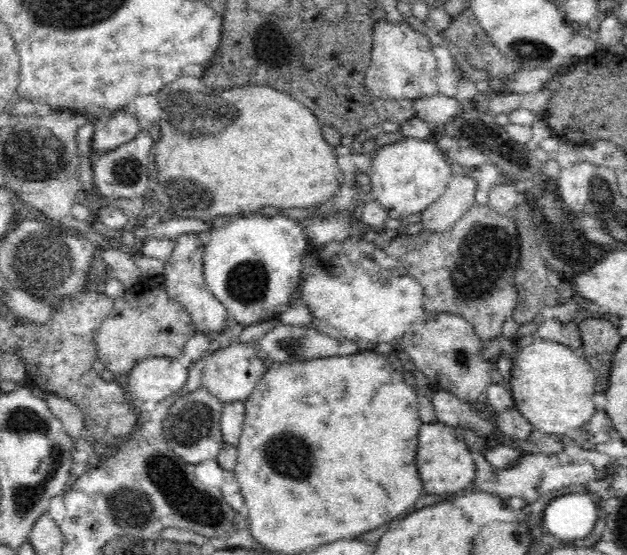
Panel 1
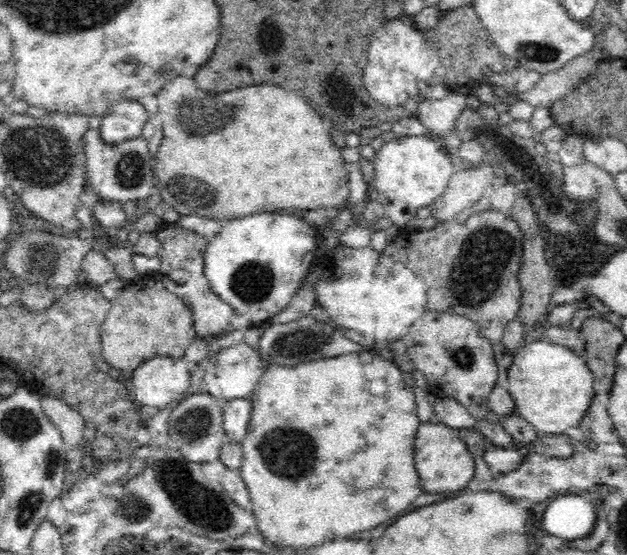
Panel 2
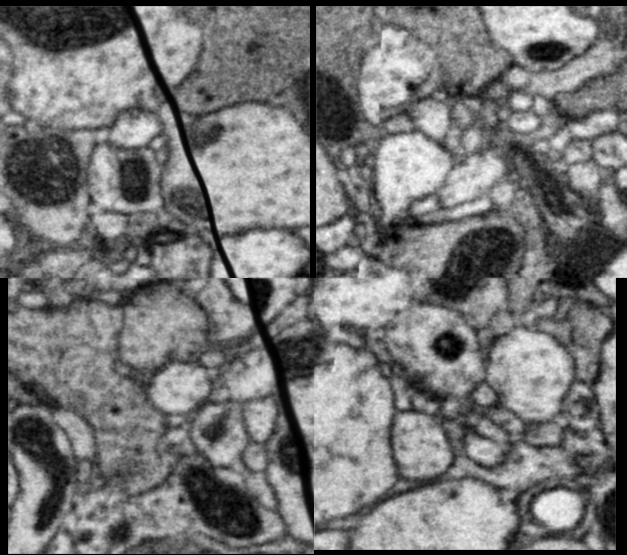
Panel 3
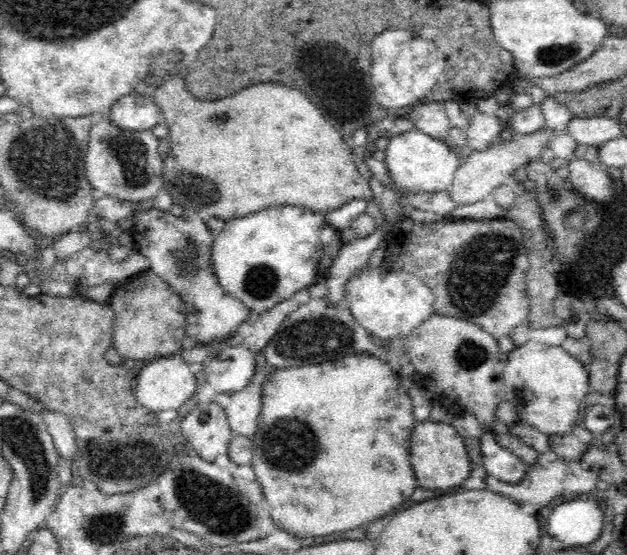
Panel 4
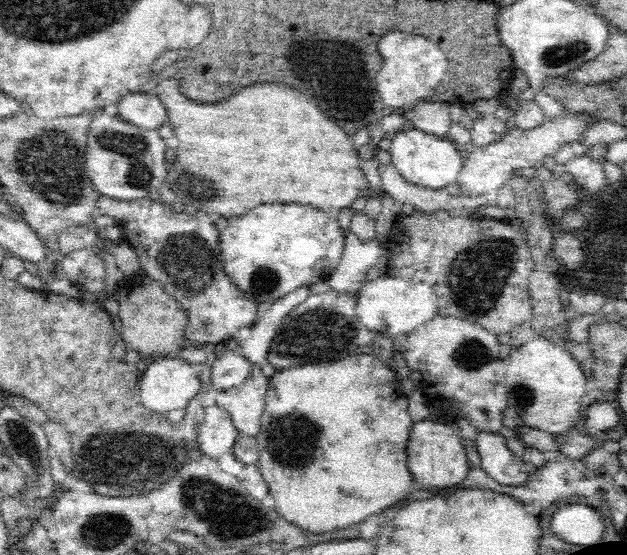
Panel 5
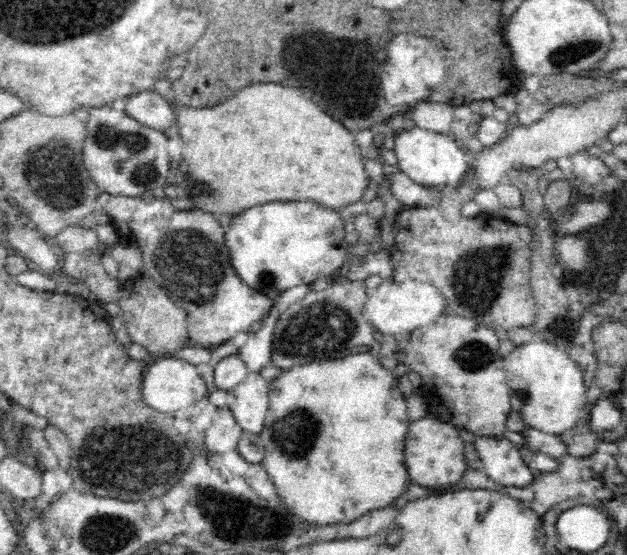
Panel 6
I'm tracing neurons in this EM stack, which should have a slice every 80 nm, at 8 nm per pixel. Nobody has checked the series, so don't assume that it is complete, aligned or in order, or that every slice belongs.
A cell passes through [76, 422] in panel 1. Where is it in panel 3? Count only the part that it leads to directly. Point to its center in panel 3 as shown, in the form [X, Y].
[81, 434]

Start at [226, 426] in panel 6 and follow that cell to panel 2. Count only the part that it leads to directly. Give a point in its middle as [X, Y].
[196, 429]

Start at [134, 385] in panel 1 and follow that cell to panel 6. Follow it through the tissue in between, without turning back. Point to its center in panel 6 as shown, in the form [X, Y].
[172, 385]

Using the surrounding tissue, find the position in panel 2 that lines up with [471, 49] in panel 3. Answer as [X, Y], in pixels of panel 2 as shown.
[474, 52]

